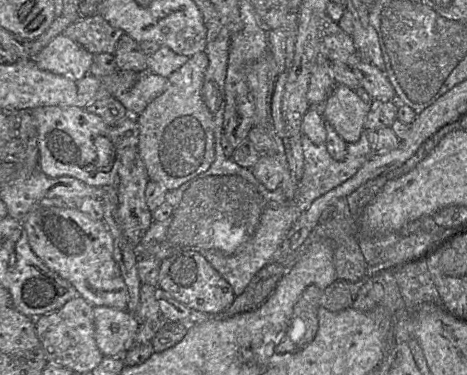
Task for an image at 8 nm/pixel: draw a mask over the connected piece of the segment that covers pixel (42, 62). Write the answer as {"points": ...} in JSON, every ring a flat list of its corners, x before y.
{"points":[[60,34,32,59,41,70,80,80,90,75,93,57,78,43]]}

